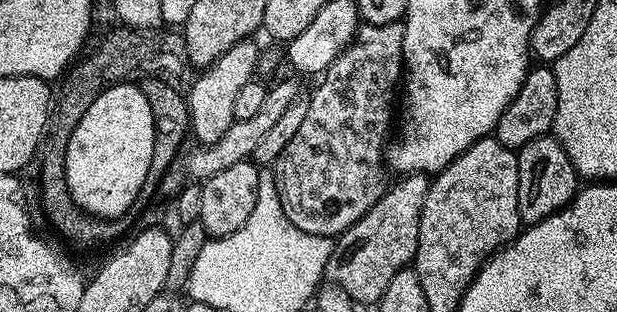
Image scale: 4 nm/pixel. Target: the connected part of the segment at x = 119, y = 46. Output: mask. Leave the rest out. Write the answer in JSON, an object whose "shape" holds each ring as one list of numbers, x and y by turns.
{"shape":[[120,25,118,29,113,31,88,58,80,57,62,75,58,83,59,90,57,86,57,93,53,98,49,125,37,154,37,170,47,170,47,162,51,162,51,158,55,158,55,166,59,166,59,170,65,170,65,151,69,144,69,136,73,136,73,128,81,124,81,116,89,112,89,104,93,104,93,100,97,100,97,96,101,96,101,92,105,92,108,86,156,78,169,84,169,88,190,91,193,67,187,60,185,40,178,29,138,30,124,25]]}

